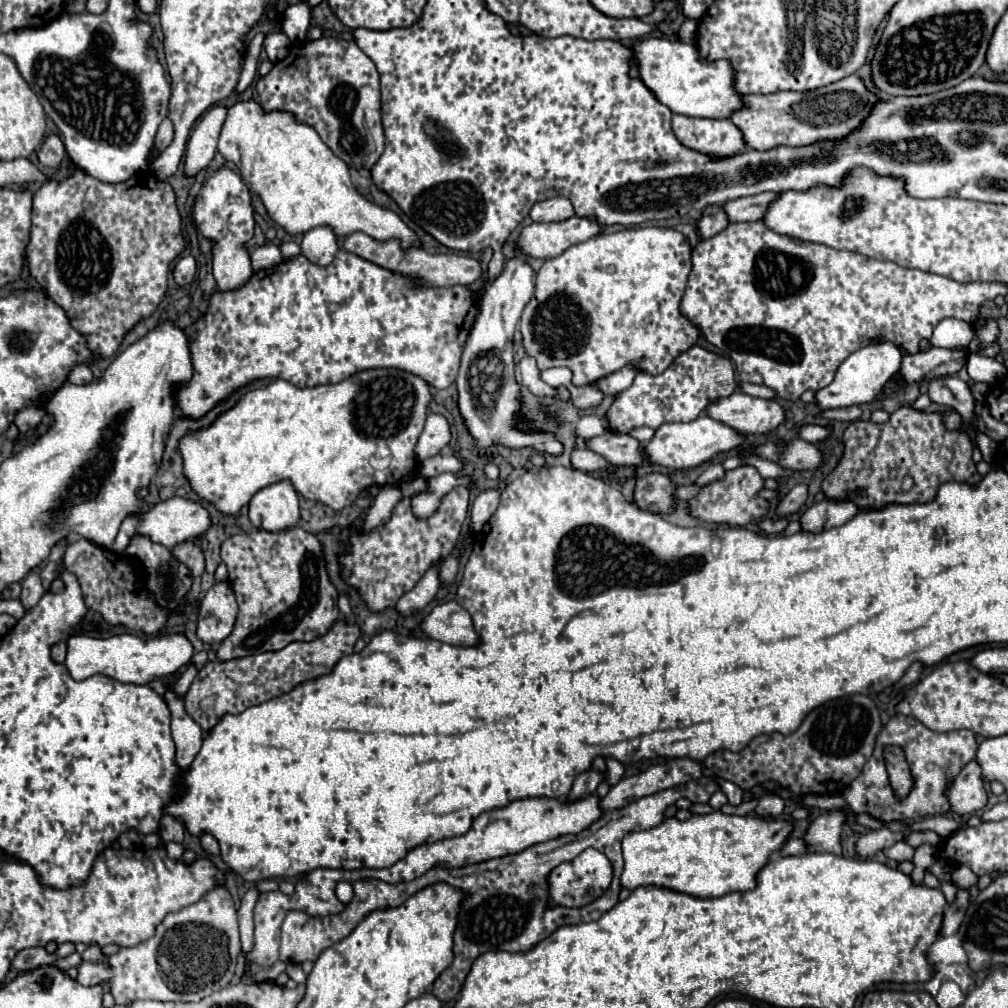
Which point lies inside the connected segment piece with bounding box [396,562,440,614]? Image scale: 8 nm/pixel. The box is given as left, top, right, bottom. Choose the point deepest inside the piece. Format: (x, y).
(425, 590)

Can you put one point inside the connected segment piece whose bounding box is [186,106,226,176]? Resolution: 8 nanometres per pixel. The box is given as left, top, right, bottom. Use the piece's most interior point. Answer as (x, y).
(201, 148)

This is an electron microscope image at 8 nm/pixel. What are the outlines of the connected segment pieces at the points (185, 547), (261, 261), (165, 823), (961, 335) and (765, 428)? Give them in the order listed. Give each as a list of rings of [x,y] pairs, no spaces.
[[[188,540],[188,542],[176,544],[174,548],[170,548],[170,552],[172,552],[172,556],[178,562],[182,562],[182,564],[188,566],[192,578],[202,576],[202,572],[204,572],[204,552],[202,552],[202,548],[198,544],[194,544],[192,540]]]
[[[266,244],[266,246],[260,246],[252,252],[252,268],[254,270],[262,270],[262,268],[270,268],[270,266],[276,266],[280,264],[284,258],[280,254],[280,248],[274,246],[274,244]]]
[[[164,816],[160,826],[160,836],[164,842],[182,842],[184,840],[184,826],[178,820],[172,820],[172,816]]]
[[[944,318],[934,328],[932,346],[940,346],[948,350],[966,350],[972,338],[974,338],[974,328],[968,322],[956,318]]]
[[[744,392],[712,400],[704,414],[742,434],[766,434],[784,420],[784,410],[778,402],[754,398]]]

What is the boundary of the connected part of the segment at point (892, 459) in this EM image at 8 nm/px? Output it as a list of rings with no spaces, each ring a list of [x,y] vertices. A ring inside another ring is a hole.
[[[902,406],[890,414],[886,424],[856,420],[846,428],[844,456],[834,472],[822,482],[822,490],[834,500],[854,496],[858,508],[882,508],[890,502],[932,502],[942,482],[954,480],[974,486],[982,480],[976,472],[972,450],[974,444],[970,436],[962,430],[946,430],[942,414],[926,414],[912,406]],[[904,476],[914,480],[914,486],[908,492],[902,492]]]

